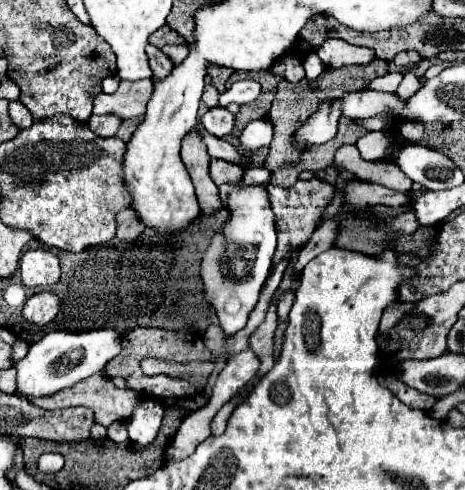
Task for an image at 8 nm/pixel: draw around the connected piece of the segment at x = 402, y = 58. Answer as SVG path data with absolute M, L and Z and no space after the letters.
M400 52L396 58L394 58L394 64L400 68L400 66L406 66L406 64L416 64L420 62L422 56L420 54L414 54L414 52Z

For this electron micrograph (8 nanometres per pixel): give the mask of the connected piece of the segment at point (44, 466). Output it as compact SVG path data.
M48 452L48 454L42 454L40 460L38 460L38 470L44 472L44 474L56 474L56 472L62 470L62 466L64 466L62 454Z

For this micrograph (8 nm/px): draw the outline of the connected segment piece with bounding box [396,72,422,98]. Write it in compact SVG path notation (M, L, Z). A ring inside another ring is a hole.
M406 72L406 74L404 74L404 80L400 82L400 86L398 86L396 92L398 92L402 98L408 98L408 96L412 96L420 86L422 86L422 82L420 82L412 72Z

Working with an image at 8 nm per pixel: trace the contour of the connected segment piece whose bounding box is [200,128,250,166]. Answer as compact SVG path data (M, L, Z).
M200 128L200 134L202 134L202 138L204 138L206 146L208 146L208 154L212 158L220 158L220 160L234 162L234 164L240 164L240 166L248 166L250 164L250 158L244 152L240 152L236 146L232 146L230 142L208 134L204 128Z

